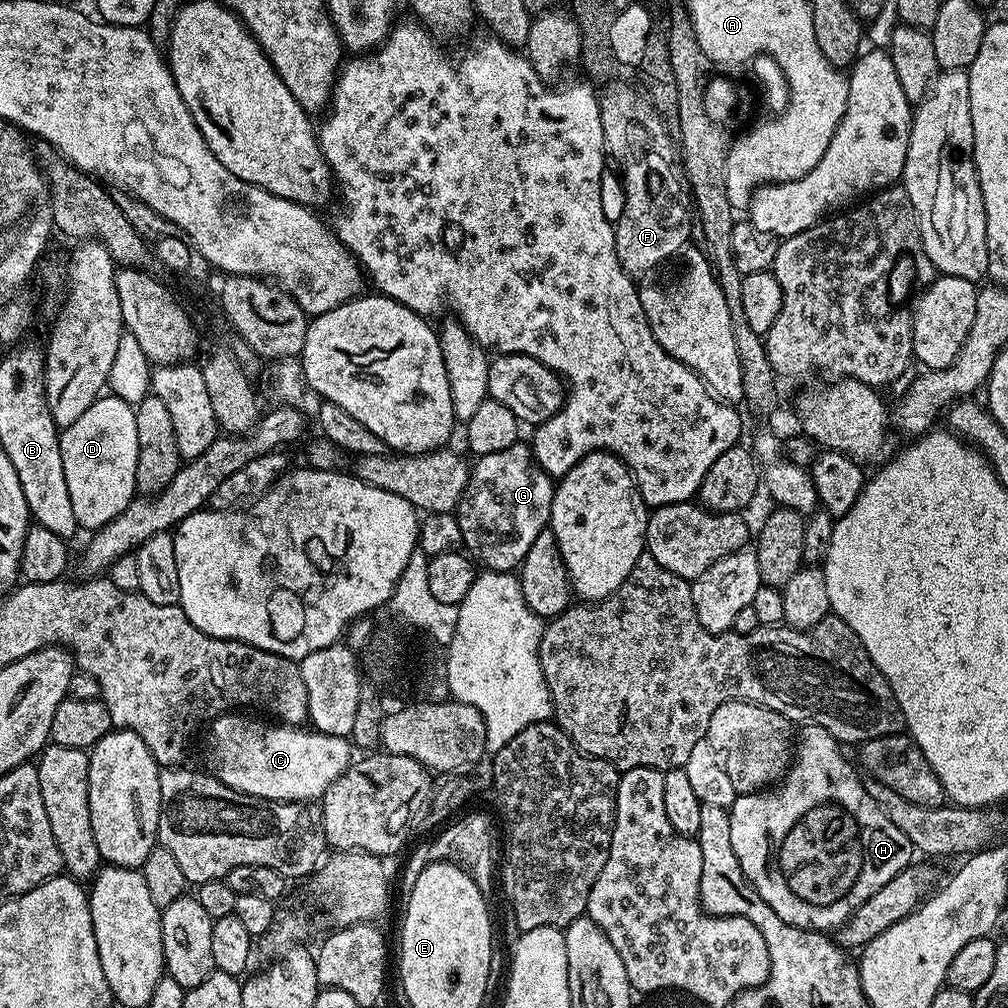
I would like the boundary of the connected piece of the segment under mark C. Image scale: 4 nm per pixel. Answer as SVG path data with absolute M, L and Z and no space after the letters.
M233 710L225 712L223 716L217 716L215 720L207 725L208 732L208 753L205 754L204 760L208 763L207 771L217 780L226 786L230 786L230 790L238 790L242 794L250 794L257 796L263 800L283 800L285 802L316 802L323 797L324 791L330 786L330 782L334 782L341 774L348 769L349 764L353 763L354 748L351 743L343 736L331 736L325 732L317 732L309 730L304 726L293 726L291 724L282 724L279 722L267 722L263 724L260 720L255 720L255 715L241 714L239 711Z

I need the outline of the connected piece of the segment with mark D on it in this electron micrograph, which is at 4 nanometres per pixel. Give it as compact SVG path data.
M116 400L116 408L94 406L68 428L60 432L62 466L66 470L66 486L70 490L70 506L74 506L74 518L81 529L95 530L106 526L137 495L136 471L138 470L138 422L136 409L124 400Z

